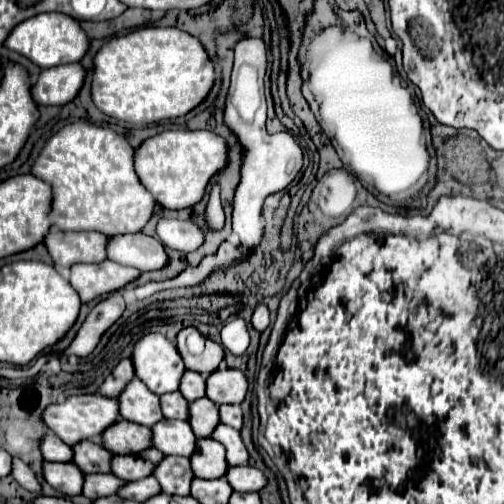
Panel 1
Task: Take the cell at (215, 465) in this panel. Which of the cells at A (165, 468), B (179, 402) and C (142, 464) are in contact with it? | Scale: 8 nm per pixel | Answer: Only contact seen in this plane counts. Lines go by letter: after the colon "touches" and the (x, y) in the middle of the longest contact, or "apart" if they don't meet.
A: touches (191, 468)
B: apart
C: apart

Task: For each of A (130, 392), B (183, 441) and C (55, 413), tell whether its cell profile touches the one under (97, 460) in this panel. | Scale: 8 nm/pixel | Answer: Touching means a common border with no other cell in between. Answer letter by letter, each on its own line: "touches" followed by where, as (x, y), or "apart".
A: apart
B: apart
C: touches (86, 439)

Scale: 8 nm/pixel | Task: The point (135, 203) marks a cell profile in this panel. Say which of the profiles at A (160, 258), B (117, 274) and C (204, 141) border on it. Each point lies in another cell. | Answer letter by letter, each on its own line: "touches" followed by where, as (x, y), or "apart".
A: touches (125, 234)
B: apart
C: touches (141, 179)

